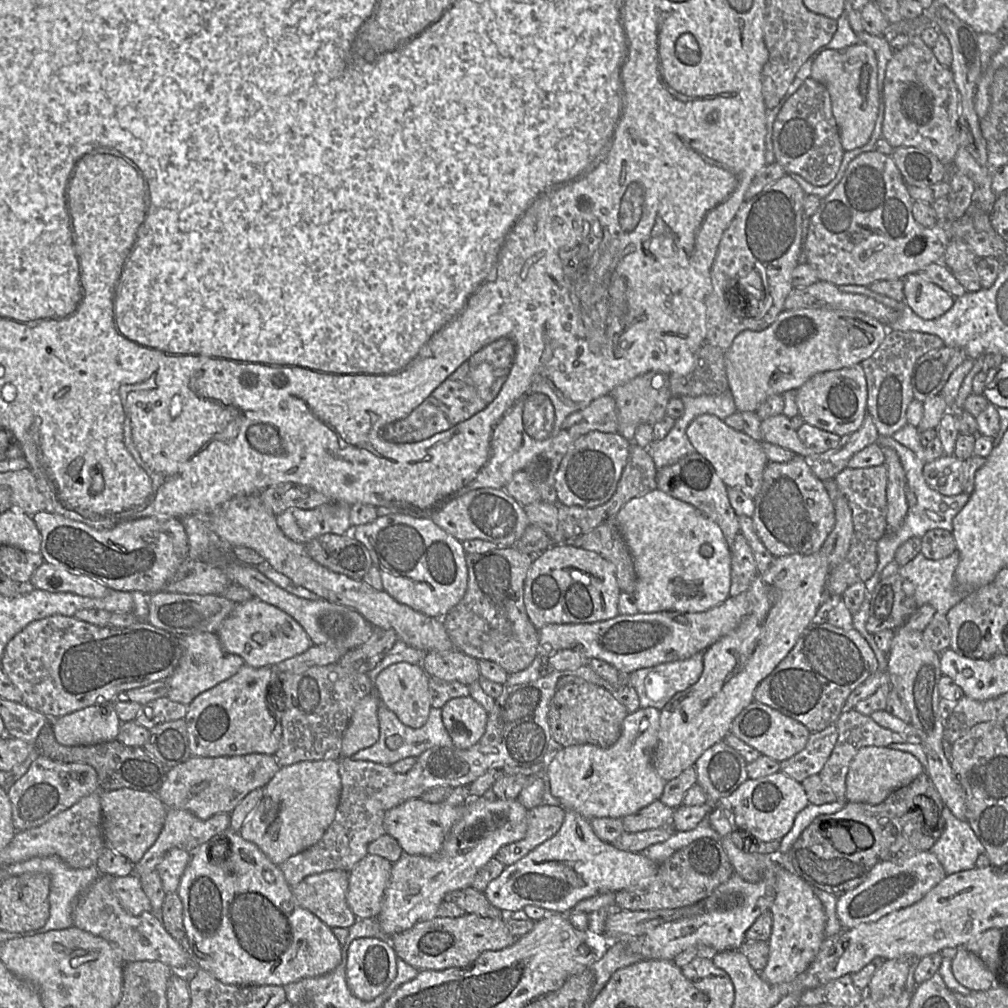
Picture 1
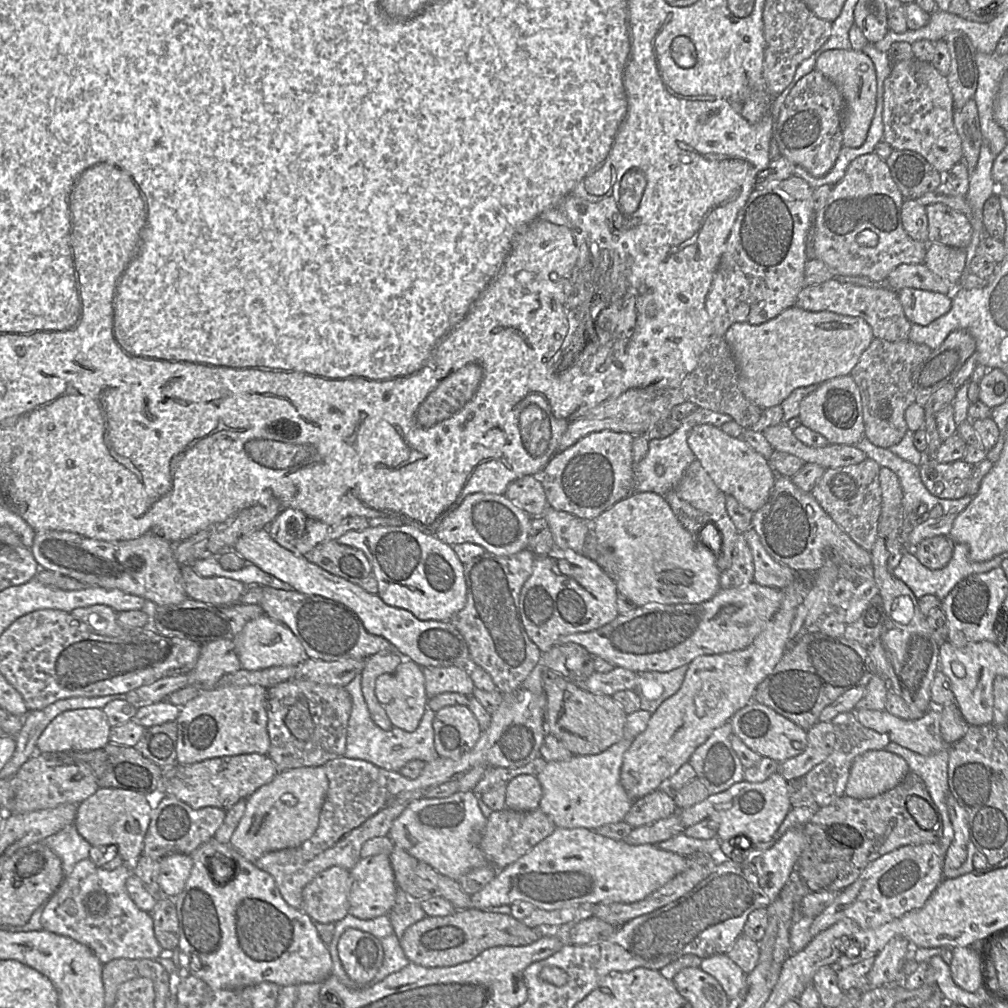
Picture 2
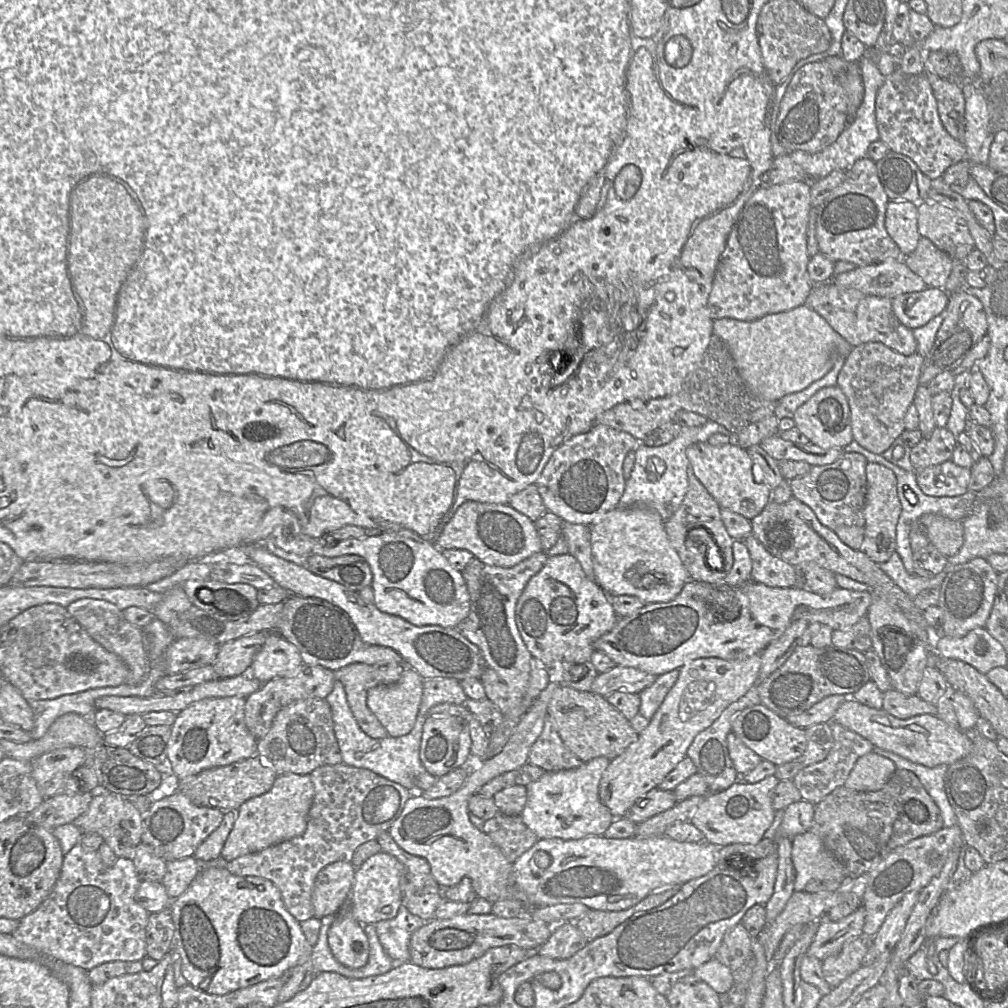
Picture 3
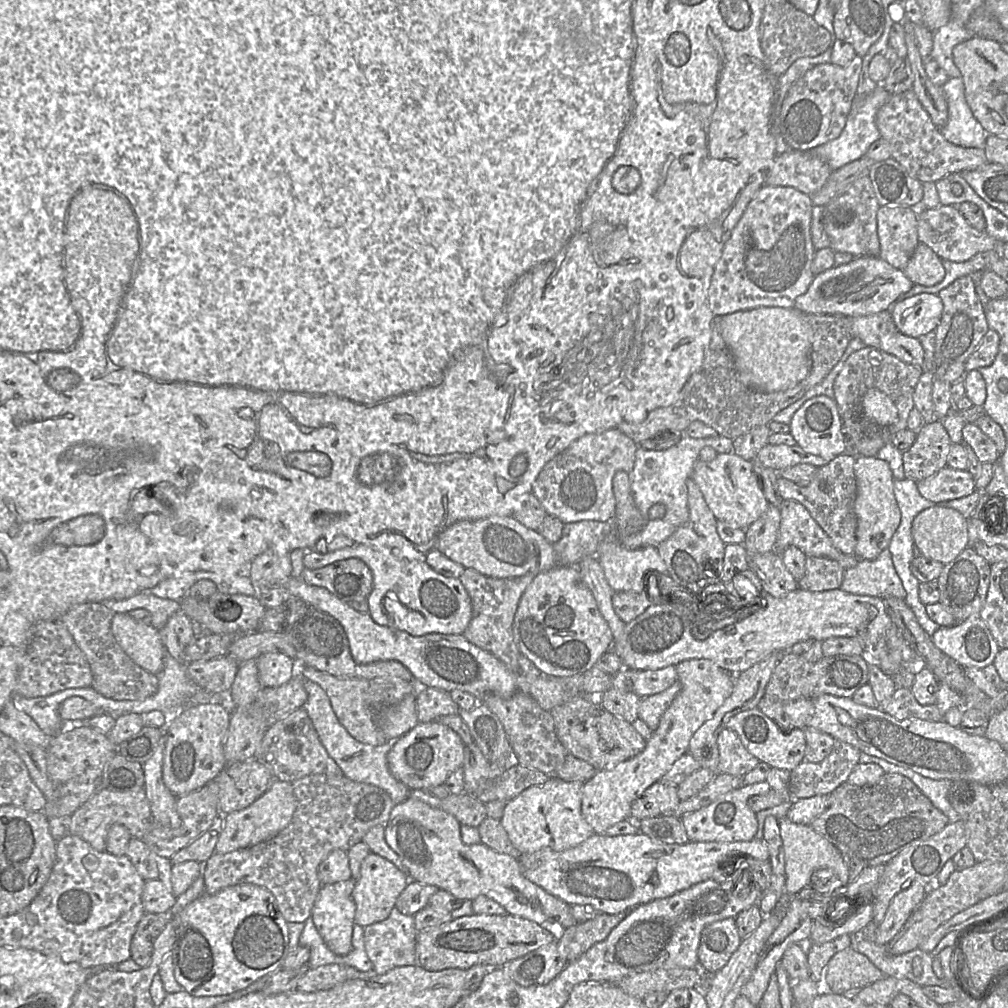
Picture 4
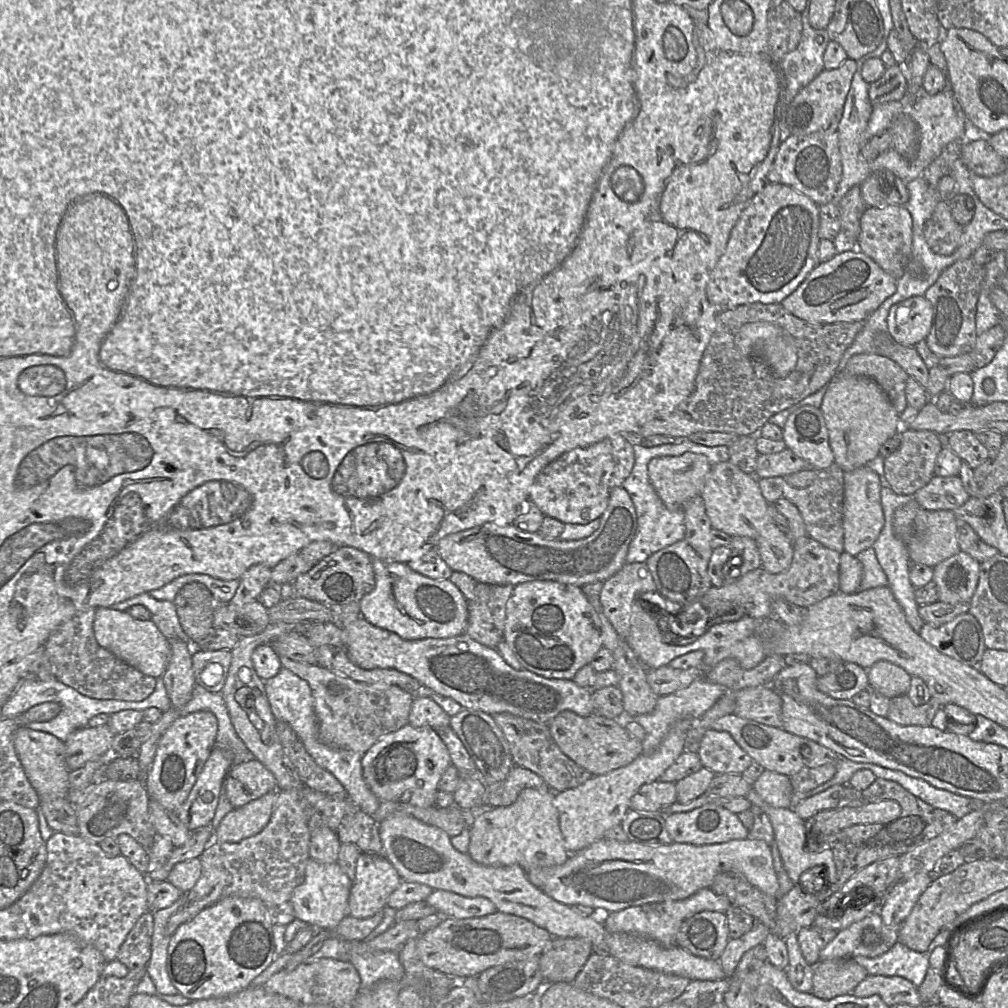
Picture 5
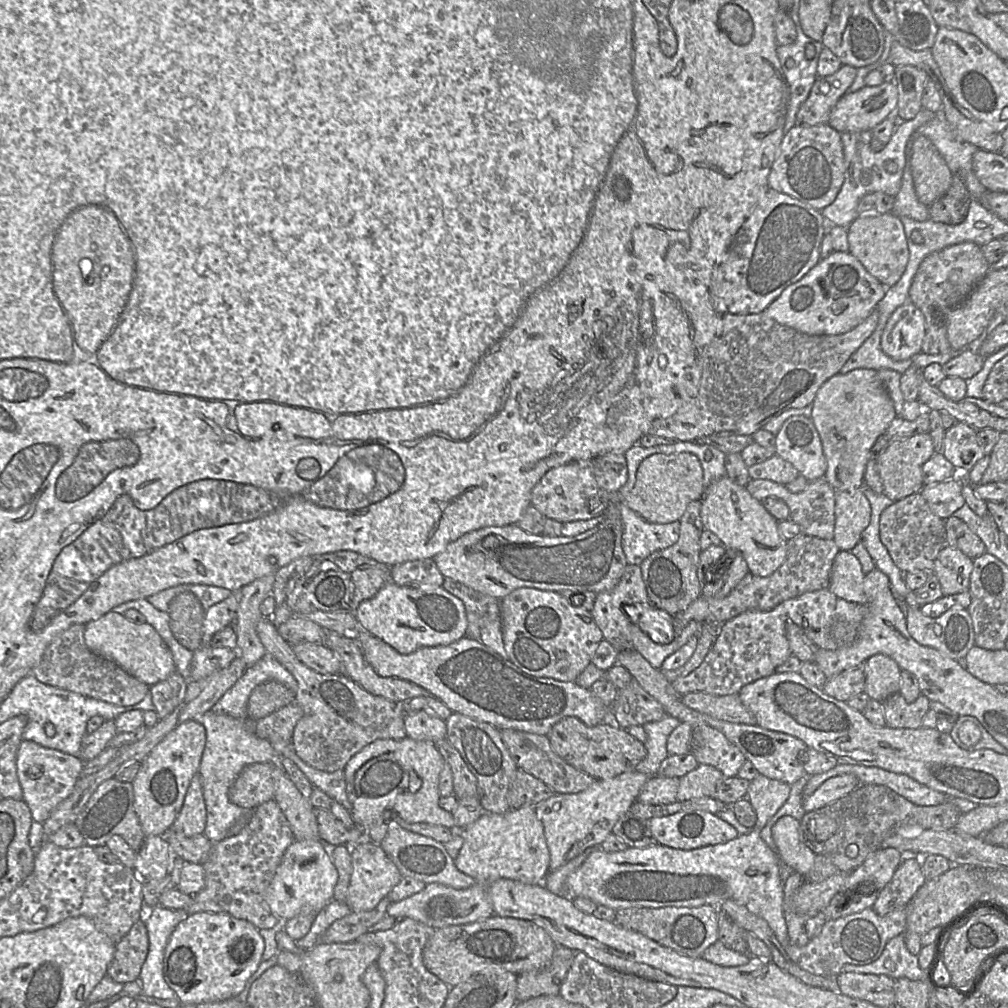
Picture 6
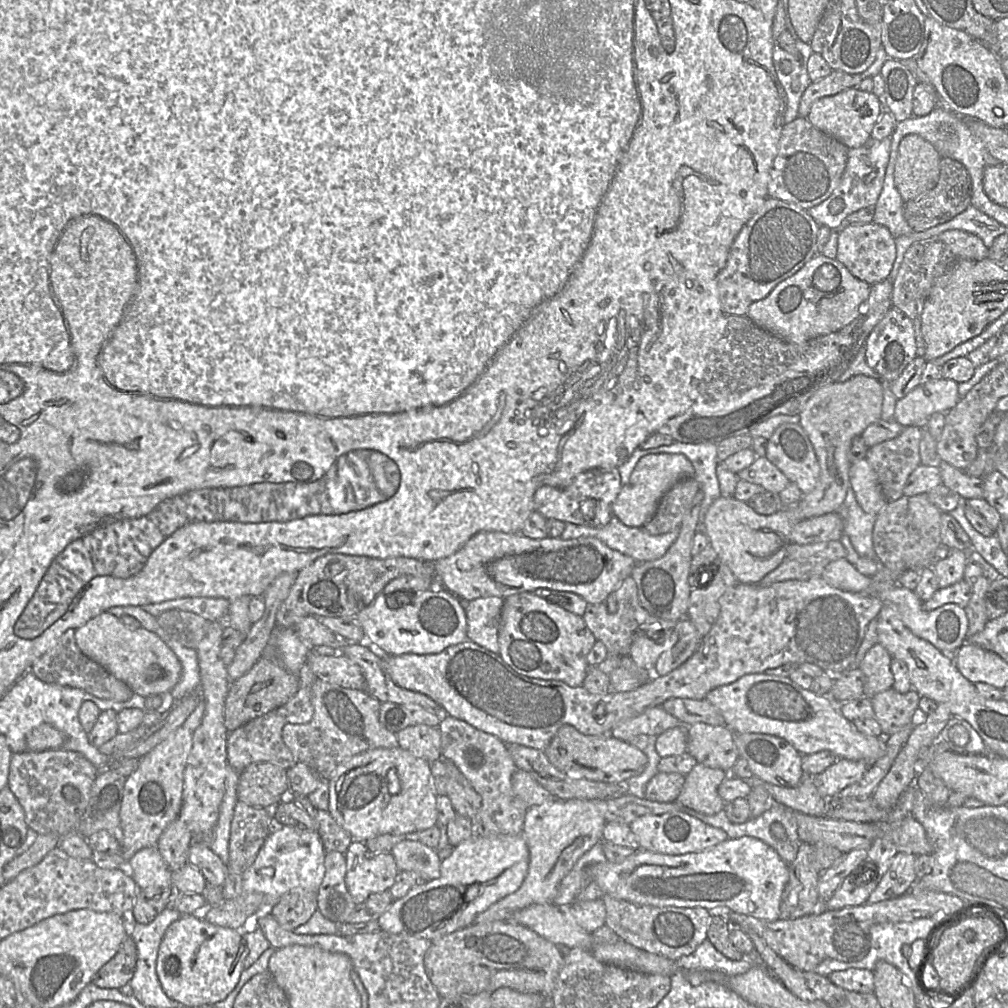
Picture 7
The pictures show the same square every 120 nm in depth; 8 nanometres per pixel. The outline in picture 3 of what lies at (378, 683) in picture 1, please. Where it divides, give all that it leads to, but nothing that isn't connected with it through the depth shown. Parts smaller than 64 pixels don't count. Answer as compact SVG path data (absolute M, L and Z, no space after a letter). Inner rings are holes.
M406 666L401 678L394 684L378 685L369 690L367 706L386 729L388 736L401 737L414 727L419 715L424 679L412 668Z

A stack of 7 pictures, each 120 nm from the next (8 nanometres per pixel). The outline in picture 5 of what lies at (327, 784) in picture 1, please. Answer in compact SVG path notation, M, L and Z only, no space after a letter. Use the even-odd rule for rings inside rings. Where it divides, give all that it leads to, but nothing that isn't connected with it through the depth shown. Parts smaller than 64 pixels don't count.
M277 791L228 812L215 829L213 841L238 842L261 832L271 818Z

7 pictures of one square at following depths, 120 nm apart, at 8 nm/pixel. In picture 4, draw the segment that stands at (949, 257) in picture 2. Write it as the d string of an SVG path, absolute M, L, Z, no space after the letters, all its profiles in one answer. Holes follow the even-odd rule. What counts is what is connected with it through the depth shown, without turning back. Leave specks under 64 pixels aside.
M921 242L916 246L903 271L914 284L923 286L933 286L945 277L942 259Z

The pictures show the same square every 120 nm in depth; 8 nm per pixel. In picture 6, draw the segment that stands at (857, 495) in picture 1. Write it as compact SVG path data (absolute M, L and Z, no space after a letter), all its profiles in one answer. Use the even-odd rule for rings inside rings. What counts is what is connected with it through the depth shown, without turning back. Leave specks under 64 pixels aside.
M824 478L810 482L800 493L792 493L785 485L766 479L750 479L745 487L759 501L767 497L784 501L790 510L789 520L801 527L802 534L825 540L834 539L836 491Z

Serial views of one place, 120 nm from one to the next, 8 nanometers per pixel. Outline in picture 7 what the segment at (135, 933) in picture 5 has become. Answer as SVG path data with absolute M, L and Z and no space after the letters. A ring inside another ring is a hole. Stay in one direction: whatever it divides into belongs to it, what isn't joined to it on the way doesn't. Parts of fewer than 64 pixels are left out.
M127 934L115 956L97 972L92 984L105 989L120 989L132 979L137 964L137 948Z

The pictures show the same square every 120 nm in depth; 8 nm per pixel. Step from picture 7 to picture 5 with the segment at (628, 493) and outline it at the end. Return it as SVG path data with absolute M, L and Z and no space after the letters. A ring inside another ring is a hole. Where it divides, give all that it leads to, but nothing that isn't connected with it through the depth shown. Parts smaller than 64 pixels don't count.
M686 452L680 456L662 456L651 459L647 466L650 483L669 510L683 509L691 498L701 495L711 464L706 456Z

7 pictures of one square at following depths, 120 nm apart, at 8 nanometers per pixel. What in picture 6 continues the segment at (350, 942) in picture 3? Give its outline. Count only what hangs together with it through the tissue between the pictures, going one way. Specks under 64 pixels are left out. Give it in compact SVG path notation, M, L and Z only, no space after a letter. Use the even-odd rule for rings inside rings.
M320 839L295 840L286 850L267 890L267 903L279 920L288 920L301 911L318 913L333 900L338 872L332 862L328 846Z

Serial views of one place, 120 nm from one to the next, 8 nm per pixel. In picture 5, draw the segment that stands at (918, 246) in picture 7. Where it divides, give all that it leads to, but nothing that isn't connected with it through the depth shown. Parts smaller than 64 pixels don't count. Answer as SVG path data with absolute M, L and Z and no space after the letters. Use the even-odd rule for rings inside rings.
M972 258L961 259L946 268L924 296L933 306L933 322L926 337L929 349L936 355L954 357L973 350L977 333L976 304L984 279L984 266Z

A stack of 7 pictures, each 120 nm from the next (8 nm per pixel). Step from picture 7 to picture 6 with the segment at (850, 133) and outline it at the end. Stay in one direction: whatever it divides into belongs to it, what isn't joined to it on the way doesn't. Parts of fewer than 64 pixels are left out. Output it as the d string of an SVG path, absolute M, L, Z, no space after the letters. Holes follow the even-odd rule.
M893 81L878 86L864 86L843 95L831 110L828 125L839 133L872 130L878 123L894 115L898 89Z

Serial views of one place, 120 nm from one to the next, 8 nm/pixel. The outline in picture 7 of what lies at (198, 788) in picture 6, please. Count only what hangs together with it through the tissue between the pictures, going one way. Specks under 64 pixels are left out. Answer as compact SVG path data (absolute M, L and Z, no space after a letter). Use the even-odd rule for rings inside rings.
M174 819L157 841L158 850L172 872L188 863L189 848L193 843L191 832L184 821Z

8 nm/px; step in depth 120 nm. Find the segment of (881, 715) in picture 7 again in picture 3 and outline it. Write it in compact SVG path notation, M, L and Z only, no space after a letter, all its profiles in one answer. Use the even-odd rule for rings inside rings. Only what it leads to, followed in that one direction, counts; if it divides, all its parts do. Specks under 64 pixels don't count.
M895 689L883 693L882 709L899 719L922 714L937 715L935 705L924 701L917 694L907 695Z

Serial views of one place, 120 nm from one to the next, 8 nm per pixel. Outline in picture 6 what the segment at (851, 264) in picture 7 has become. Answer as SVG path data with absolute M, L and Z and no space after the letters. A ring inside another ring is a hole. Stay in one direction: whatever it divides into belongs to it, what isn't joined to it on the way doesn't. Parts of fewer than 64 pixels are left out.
M892 212L859 216L847 228L847 237L849 253L885 287L890 287L899 281L909 260L907 237L900 217Z

